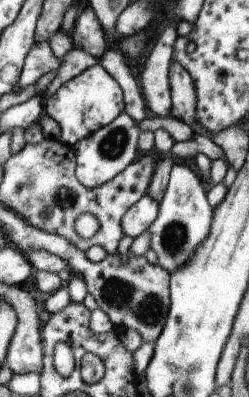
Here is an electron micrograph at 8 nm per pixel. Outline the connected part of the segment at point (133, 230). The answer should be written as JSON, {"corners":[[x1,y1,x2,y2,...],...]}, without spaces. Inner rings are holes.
{"corners":[[146,194,122,216,120,220,120,226,122,226,122,232,124,236,140,236,144,230,150,228,150,224,154,224,156,216,158,216,158,202,148,198]]}

